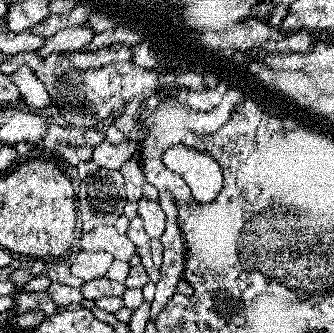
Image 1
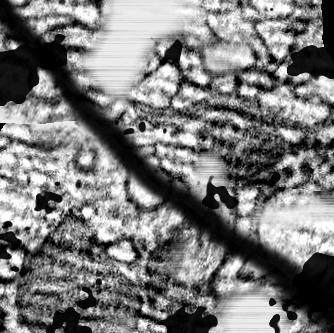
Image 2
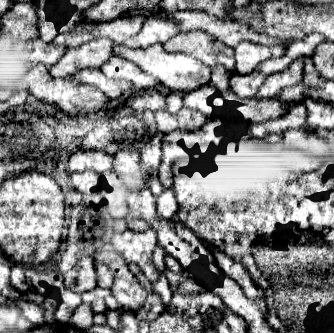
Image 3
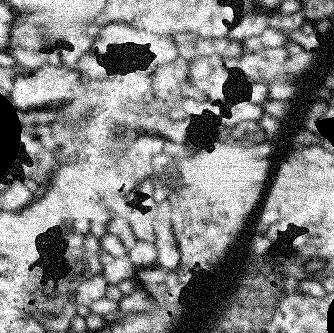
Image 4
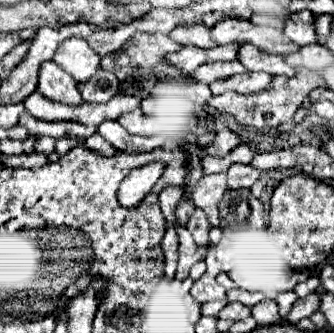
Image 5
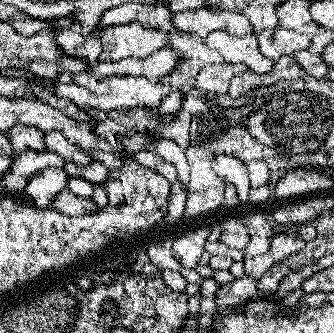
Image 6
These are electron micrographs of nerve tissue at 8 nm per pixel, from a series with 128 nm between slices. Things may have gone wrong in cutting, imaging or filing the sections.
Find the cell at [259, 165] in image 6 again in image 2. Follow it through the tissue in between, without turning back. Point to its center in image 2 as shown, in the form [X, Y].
[247, 196]

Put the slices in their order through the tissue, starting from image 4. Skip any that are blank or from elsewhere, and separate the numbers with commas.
4, 2, 6, 3, 5, 1

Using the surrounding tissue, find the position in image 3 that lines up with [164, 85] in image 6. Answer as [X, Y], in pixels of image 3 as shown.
[171, 84]

